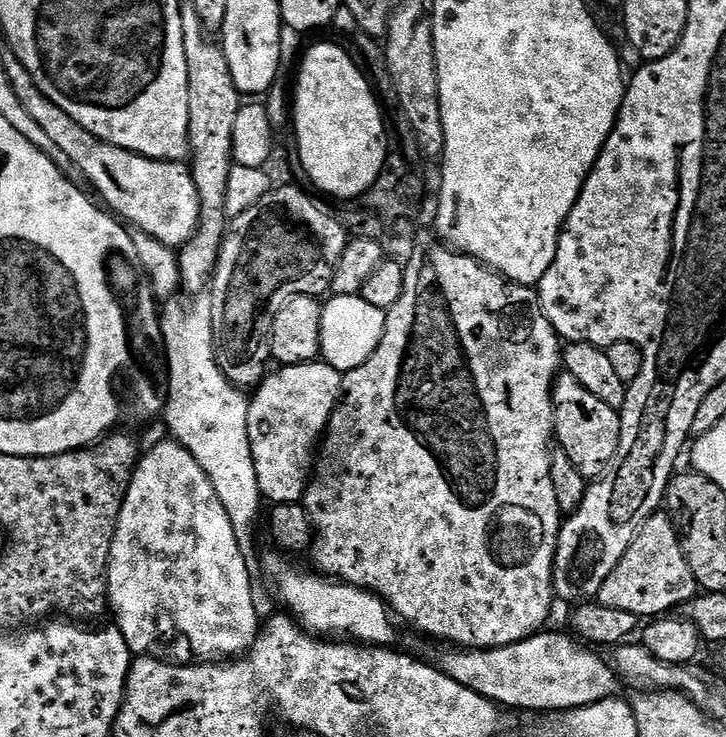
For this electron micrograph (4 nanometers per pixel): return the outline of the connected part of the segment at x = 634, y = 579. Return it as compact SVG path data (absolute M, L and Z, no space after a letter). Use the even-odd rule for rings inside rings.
M657 514L638 530L622 562L614 566L602 586L598 603L614 610L626 610L638 618L660 618L671 608L679 609L697 595L696 579L684 557L684 545L671 516ZM648 616L648 617L644 617Z

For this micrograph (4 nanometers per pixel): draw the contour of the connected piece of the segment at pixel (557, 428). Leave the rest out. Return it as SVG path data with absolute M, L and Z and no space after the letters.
M567 374L556 377L556 383L552 385L552 413L554 414L554 440L559 451L565 452L574 462L574 466L585 478L599 478L608 471L608 465L616 456L620 445L620 413L617 409L606 406L606 402L598 402L586 386L578 382L578 378Z

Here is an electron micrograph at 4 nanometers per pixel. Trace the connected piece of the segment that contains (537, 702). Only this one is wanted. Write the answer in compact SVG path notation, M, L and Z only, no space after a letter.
M541 631L505 648L463 650L436 644L424 656L433 667L463 688L472 688L480 696L505 709L529 708L532 712L559 714L611 700L617 695L618 677L605 661L604 665L590 653L593 651L582 646L575 648L566 637L548 631Z

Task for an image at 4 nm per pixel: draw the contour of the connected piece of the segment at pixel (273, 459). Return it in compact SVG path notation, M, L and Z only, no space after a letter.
M323 362L280 366L264 377L249 406L249 442L260 495L277 504L303 501L314 457L340 399L342 373Z

